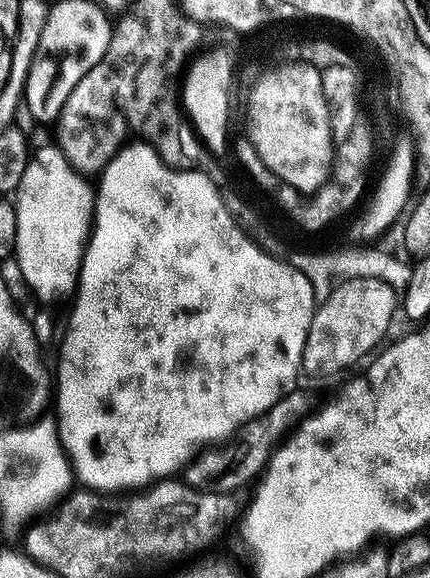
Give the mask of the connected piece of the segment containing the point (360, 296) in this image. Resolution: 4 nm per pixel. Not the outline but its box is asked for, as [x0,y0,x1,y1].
[302,280,398,374]

